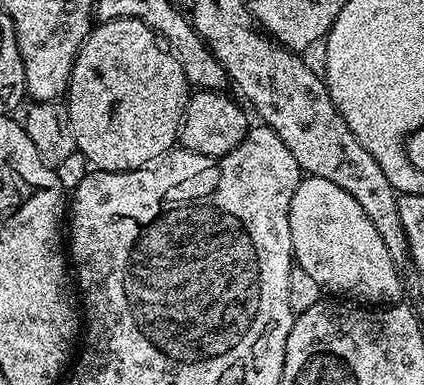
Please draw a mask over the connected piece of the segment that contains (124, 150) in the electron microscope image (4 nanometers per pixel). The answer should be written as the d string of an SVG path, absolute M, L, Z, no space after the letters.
M108 19L92 26L75 58L65 96L76 152L101 171L132 171L152 163L176 146L188 94L189 84L181 65L141 21Z

